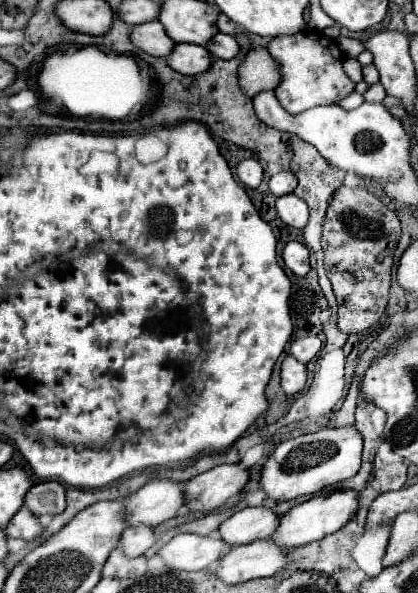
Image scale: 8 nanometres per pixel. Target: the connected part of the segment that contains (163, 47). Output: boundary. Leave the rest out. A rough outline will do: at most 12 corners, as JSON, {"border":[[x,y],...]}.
{"border":[[159,20],[135,26],[131,42],[149,56],[167,58],[175,42]]}

